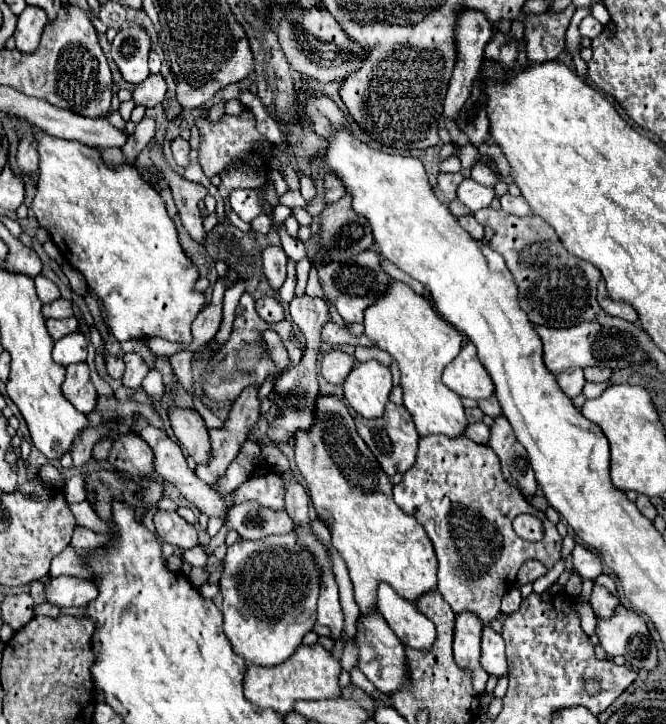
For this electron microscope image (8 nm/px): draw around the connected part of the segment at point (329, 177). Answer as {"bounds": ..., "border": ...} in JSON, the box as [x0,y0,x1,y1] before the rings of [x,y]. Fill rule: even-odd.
{"bounds":[325,172,347,202],"border":[[[333,172],[325,174],[325,200],[327,202],[337,202],[345,194],[347,194],[347,190],[345,190],[345,184],[339,180],[339,176],[333,174]]]}

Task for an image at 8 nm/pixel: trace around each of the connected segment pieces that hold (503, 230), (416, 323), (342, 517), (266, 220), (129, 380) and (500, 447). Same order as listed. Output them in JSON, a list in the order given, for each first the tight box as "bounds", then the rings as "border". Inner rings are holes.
[{"bounds":[475,208,633,330],"border":[[[483,208],[475,214],[477,222],[485,228],[491,228],[495,236],[489,240],[489,246],[497,250],[511,270],[517,286],[519,286],[519,302],[521,308],[529,314],[529,320],[535,326],[551,326],[551,328],[569,328],[581,322],[599,322],[601,326],[619,328],[619,330],[633,330],[633,324],[605,314],[597,304],[597,282],[601,272],[569,254],[559,240],[557,232],[539,216],[513,216],[505,214],[503,210]]]},{"bounds":[365,280,469,436],"border":[[[397,280],[393,286],[389,286],[385,296],[365,310],[365,334],[369,334],[369,338],[373,338],[381,350],[397,360],[401,370],[403,404],[409,408],[419,436],[461,436],[469,426],[465,408],[461,398],[441,382],[441,374],[445,366],[459,354],[463,336],[433,310],[425,296],[415,294],[409,286]]]},{"bounds":[295,396,437,614],"border":[[[321,396],[317,398],[317,416],[319,418],[315,420],[313,432],[295,434],[295,464],[307,482],[309,496],[315,504],[319,518],[331,524],[329,530],[331,530],[333,546],[347,562],[349,576],[355,590],[355,600],[361,608],[361,614],[369,614],[377,606],[379,582],[387,582],[401,598],[415,602],[423,594],[437,588],[437,556],[435,556],[433,544],[429,542],[429,536],[411,514],[405,514],[393,502],[391,478],[381,470],[381,464],[357,434],[353,416],[347,410],[347,406],[335,396]],[[369,482],[377,482],[375,484],[377,488],[371,488]]]},{"bounds":[251,216,271,234],"border":[[[257,216],[253,222],[251,222],[251,226],[253,226],[253,230],[257,232],[257,234],[269,234],[271,232],[271,218],[269,216]]]},{"bounds":[121,352,149,388],"border":[[[135,352],[125,354],[123,360],[125,360],[125,366],[127,366],[127,368],[125,368],[125,374],[123,374],[123,378],[121,378],[123,386],[127,386],[127,388],[139,388],[141,382],[143,382],[143,378],[145,378],[145,374],[149,372],[147,364],[145,364],[143,358],[141,358],[139,354],[135,354]]]},{"bounds":[489,416,537,496],"border":[[[499,416],[491,428],[489,446],[497,452],[501,460],[501,472],[509,484],[521,490],[523,496],[533,496],[537,492],[537,480],[533,468],[529,466],[525,448],[517,442],[509,420]]]}]

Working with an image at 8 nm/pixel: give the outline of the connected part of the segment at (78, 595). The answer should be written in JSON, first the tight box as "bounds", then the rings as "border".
{"bounds":[47,576,99,608],"border":[[[57,576],[47,584],[47,602],[57,604],[61,608],[71,606],[87,606],[99,594],[97,584],[77,576]]]}

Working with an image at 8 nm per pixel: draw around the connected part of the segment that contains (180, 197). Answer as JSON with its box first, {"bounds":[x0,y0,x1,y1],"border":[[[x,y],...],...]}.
{"bounds":[151,148,207,244],"border":[[[153,148],[151,160],[155,162],[157,172],[161,174],[161,178],[169,184],[169,188],[173,192],[173,198],[175,198],[175,204],[177,204],[183,228],[189,232],[189,236],[195,242],[203,244],[205,238],[207,238],[207,234],[205,234],[205,228],[203,228],[203,220],[199,216],[199,204],[207,196],[205,186],[189,182],[183,176],[179,176],[177,172],[173,172],[167,166],[167,162],[165,162],[165,158],[163,158],[163,154],[161,154],[159,148]]]}

